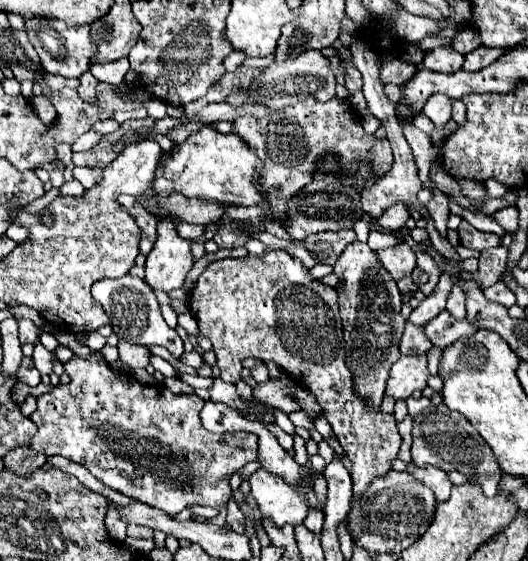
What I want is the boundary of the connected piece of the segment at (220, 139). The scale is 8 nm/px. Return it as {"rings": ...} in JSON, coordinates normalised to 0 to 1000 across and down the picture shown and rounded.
{"rings":[[[383,225],[352,253],[330,260],[330,267],[303,289],[292,307],[288,339],[299,349],[345,346],[352,353],[383,353],[390,360],[485,367],[496,360],[485,339],[485,275],[447,239],[417,239],[398,225]]]}

